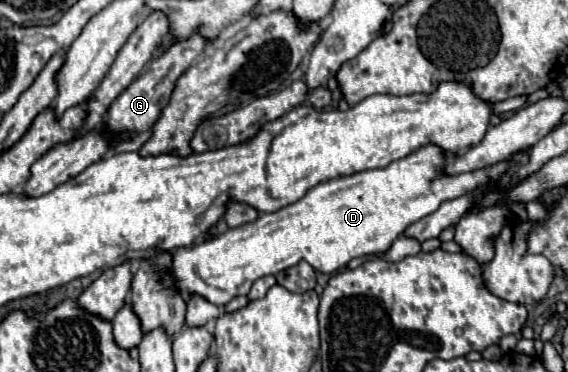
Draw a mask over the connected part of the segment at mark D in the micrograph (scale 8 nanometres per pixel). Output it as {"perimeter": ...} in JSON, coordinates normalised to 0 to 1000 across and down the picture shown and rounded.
{"perimeter":[[[750,390],[750,395],[722,411],[711,427],[690,433],[683,449],[592,476],[585,487],[556,497],[518,551],[504,551],[482,573],[456,573],[454,594],[444,594],[440,605],[423,605],[419,616],[401,616],[398,626],[387,626],[377,642],[366,642],[359,653],[345,653],[335,669],[310,669],[306,712],[303,712],[310,772],[320,788],[356,793],[370,815],[394,825],[405,804],[412,804],[419,793],[437,793],[444,761],[454,745],[486,739],[507,718],[525,712],[525,702],[546,707],[563,734],[592,734],[602,718],[609,718],[609,707],[623,691],[641,691],[651,680],[680,675],[690,659],[690,648],[711,626],[711,616],[718,605],[764,573],[771,562],[771,551],[778,551],[778,540],[813,530],[813,519],[831,519],[842,497],[873,487],[887,465],[901,460],[908,444],[926,444],[930,427],[933,427],[933,411],[915,406],[901,427],[877,433],[870,444],[838,454],[835,465],[810,465],[806,476],[785,476],[785,465],[778,465],[778,454],[785,449],[789,411],[771,390]]]}

